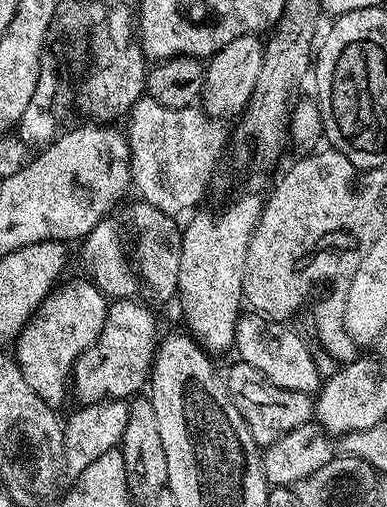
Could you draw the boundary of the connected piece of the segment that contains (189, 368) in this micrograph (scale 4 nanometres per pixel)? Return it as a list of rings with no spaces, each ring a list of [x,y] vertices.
[[[182,333],[171,334],[167,339],[164,337],[158,343],[149,375],[149,384],[151,382],[149,397],[156,410],[161,444],[164,445],[165,460],[168,462],[168,476],[165,485],[168,491],[177,490],[177,488],[197,490],[195,462],[193,462],[191,446],[189,446],[189,440],[185,434],[183,412],[181,412],[181,386],[183,386],[185,378],[187,376],[213,376],[207,378],[205,384],[211,384],[211,388],[222,388],[225,385],[224,379],[217,373],[217,366],[210,362],[212,359],[209,357],[208,351],[204,350],[190,333]]]

